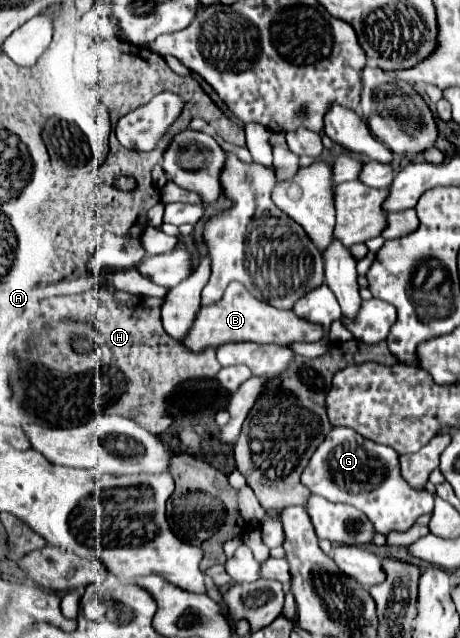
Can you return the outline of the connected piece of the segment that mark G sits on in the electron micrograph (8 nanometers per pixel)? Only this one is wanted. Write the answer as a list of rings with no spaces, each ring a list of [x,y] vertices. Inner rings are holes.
[[[335,427],[317,447],[309,465],[301,475],[301,483],[315,495],[331,503],[347,503],[367,515],[373,527],[387,535],[391,529],[405,531],[413,527],[415,519],[433,511],[433,495],[409,487],[399,473],[399,455],[375,441],[361,437],[349,427]]]

